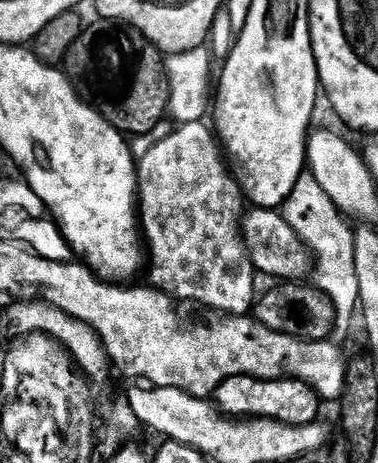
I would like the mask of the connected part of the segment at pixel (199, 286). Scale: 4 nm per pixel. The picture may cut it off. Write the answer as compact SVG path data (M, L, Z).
M205 121L184 123L174 129L167 138L148 147L146 155L136 162L136 206L140 211L140 230L148 247L148 270L150 266L153 289L169 294L179 303L195 302L198 306L218 310L214 312L222 316L249 315L256 301L256 271L250 265L240 237L240 219L244 214L242 189L234 180L215 131Z

